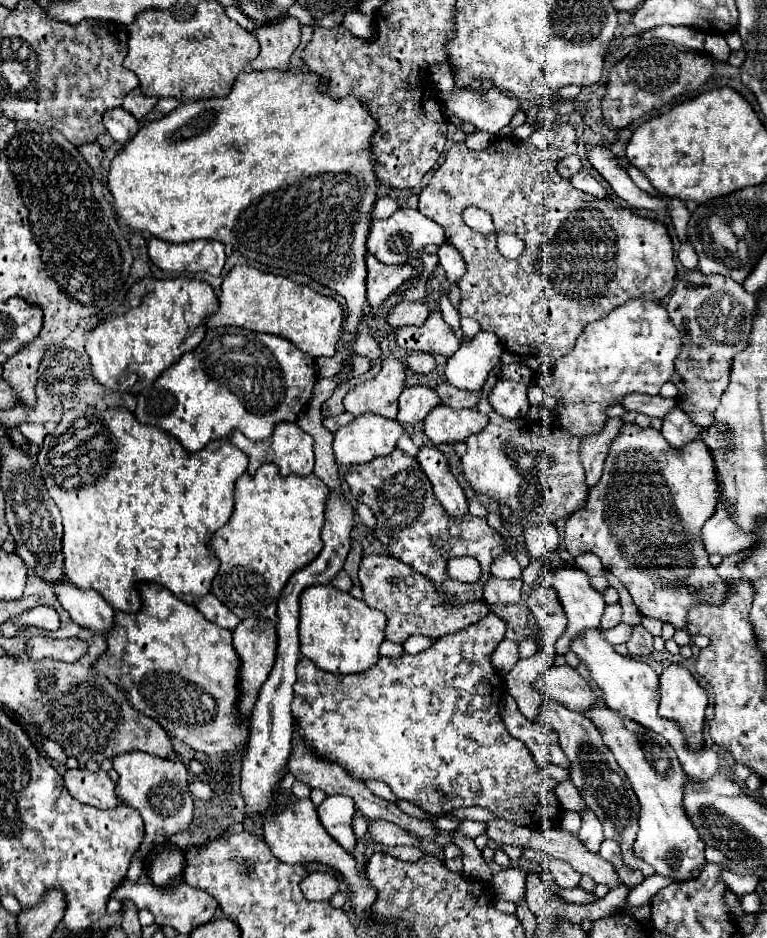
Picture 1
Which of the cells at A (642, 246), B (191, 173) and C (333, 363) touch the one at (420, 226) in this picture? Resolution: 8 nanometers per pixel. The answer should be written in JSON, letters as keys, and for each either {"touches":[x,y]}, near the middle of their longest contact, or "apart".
{"A":{"touches":[434,221]},"B":{"touches":[368,235]},"C":"apart"}

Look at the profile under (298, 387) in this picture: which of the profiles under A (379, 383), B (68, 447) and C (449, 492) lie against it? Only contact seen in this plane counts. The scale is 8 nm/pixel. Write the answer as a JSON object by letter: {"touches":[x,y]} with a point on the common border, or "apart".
{"A":"apart","B":{"touches":[174,435]},"C":"apart"}

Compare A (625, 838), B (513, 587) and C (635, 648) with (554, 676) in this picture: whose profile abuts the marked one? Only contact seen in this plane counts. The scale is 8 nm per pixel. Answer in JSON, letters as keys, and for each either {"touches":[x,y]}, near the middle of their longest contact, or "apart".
{"A":{"touches":[564,705]},"B":"apart","C":"apart"}

